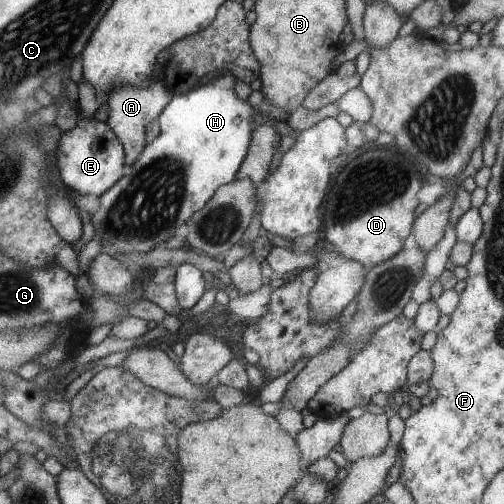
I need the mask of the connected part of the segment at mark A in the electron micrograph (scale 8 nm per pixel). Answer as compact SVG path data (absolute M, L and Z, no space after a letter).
M160 78L153 81L146 88L131 87L124 85L110 91L107 96L107 104L110 111L107 116L107 123L112 128L112 132L116 138L122 143L125 150L125 165L133 165L137 161L140 154L144 151L147 145L146 134L147 125L153 121L165 109L165 106L171 101L173 94L171 94Z

